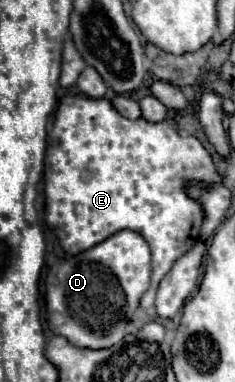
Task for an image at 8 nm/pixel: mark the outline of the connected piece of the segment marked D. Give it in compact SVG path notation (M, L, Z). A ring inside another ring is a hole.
M120 230L86 252L58 260L54 268L48 270L46 276L48 326L54 334L68 338L74 346L110 348L126 336L126 322L136 312L140 296L148 290L148 286L150 286L150 248L146 240L132 230Z

